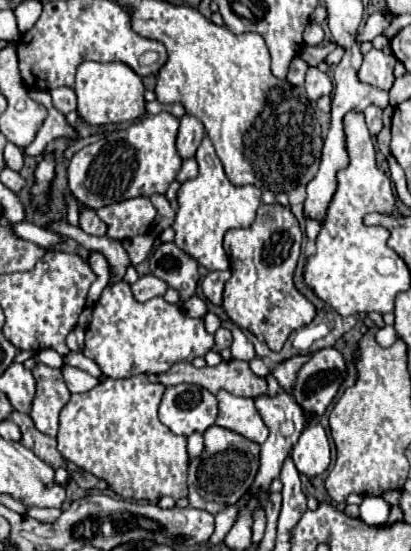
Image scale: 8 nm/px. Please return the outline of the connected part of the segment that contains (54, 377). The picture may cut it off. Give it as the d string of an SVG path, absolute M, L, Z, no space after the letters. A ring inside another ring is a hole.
M39 362L33 368L33 376L37 380L37 396L33 400L31 418L43 434L57 436L59 412L69 402L71 392L67 390L63 374L57 368L49 368Z

